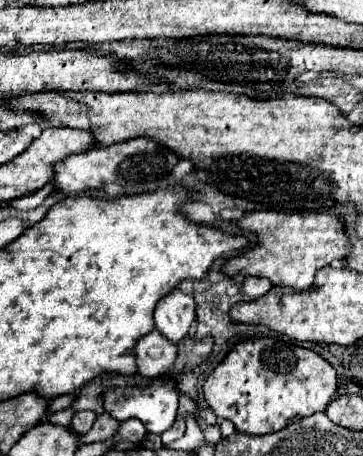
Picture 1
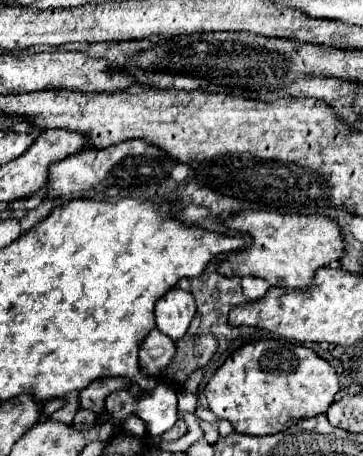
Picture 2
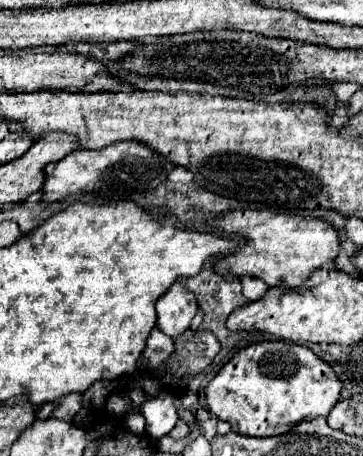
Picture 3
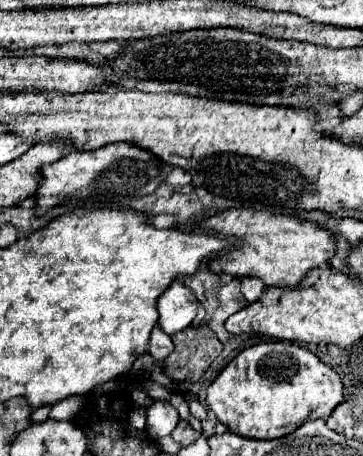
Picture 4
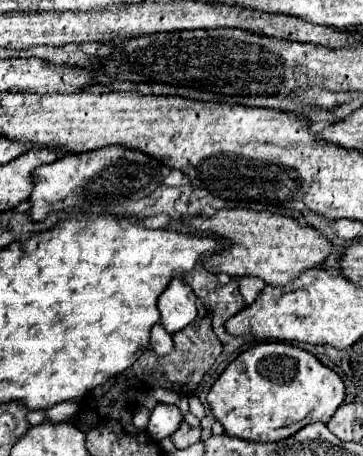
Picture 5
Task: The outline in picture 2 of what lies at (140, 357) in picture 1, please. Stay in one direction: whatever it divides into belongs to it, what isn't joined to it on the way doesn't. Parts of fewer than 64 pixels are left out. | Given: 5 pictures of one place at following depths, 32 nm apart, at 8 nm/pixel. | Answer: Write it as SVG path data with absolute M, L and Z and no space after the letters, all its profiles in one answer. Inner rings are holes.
M154 328L146 340L144 346L140 348L140 370L142 374L160 374L168 362L172 360L172 356L176 354L176 346L174 342L164 336L158 328Z

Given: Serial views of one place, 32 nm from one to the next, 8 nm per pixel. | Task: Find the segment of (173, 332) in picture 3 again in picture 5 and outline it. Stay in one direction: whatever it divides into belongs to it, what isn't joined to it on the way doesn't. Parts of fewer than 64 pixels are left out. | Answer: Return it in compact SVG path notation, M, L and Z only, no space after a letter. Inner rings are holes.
M176 276L172 284L168 284L168 288L160 294L158 310L162 326L166 328L168 334L174 334L186 328L198 316L196 296L192 288L182 278Z

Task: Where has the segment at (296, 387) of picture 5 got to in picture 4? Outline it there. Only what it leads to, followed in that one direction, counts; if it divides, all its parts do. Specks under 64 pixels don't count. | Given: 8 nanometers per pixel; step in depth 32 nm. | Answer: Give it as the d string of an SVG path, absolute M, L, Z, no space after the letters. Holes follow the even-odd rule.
M282 340L262 342L242 350L208 386L208 396L206 396L208 408L214 412L218 422L228 426L228 432L254 440L276 440L292 434L308 420L318 420L318 418L326 420L342 400L344 400L344 384L340 376L330 366L320 362L310 350Z

